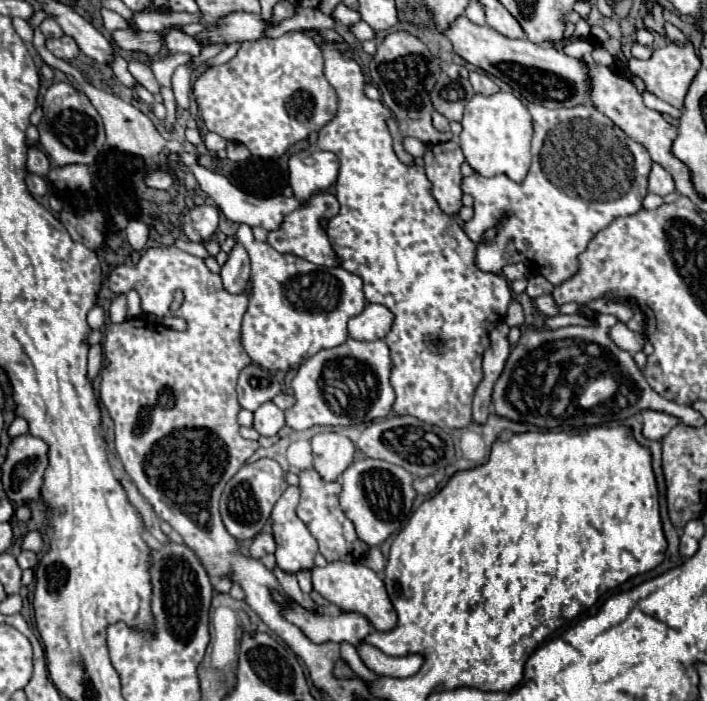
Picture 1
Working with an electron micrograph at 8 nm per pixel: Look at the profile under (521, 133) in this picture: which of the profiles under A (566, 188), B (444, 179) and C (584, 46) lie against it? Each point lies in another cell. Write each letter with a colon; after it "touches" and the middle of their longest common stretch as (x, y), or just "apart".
A: touches (530, 163)
B: touches (461, 149)
C: apart

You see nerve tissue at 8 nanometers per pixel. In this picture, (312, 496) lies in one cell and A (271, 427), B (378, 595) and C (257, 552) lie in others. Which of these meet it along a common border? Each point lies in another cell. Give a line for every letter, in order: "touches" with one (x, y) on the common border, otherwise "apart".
A: apart
B: touches (345, 561)
C: apart

